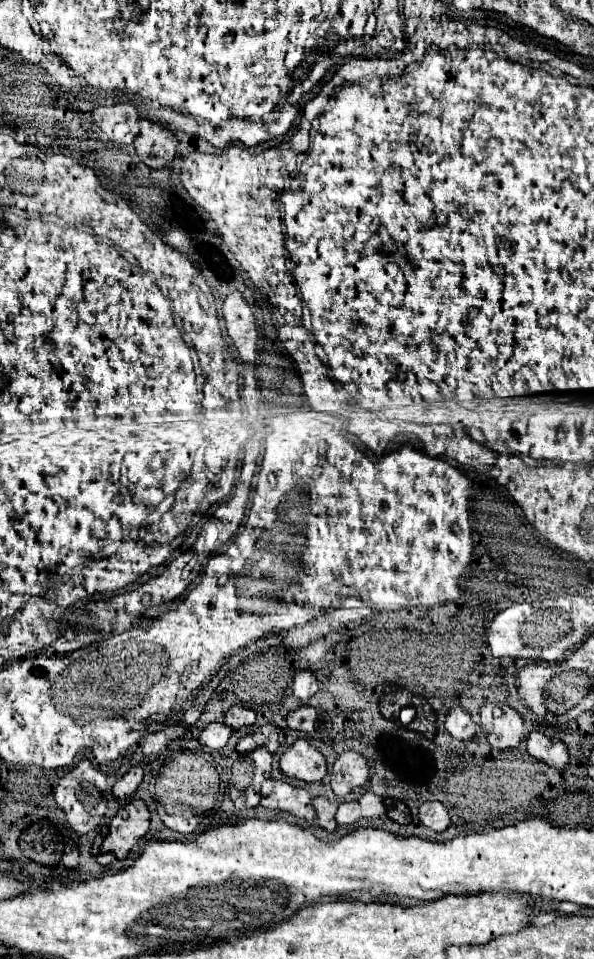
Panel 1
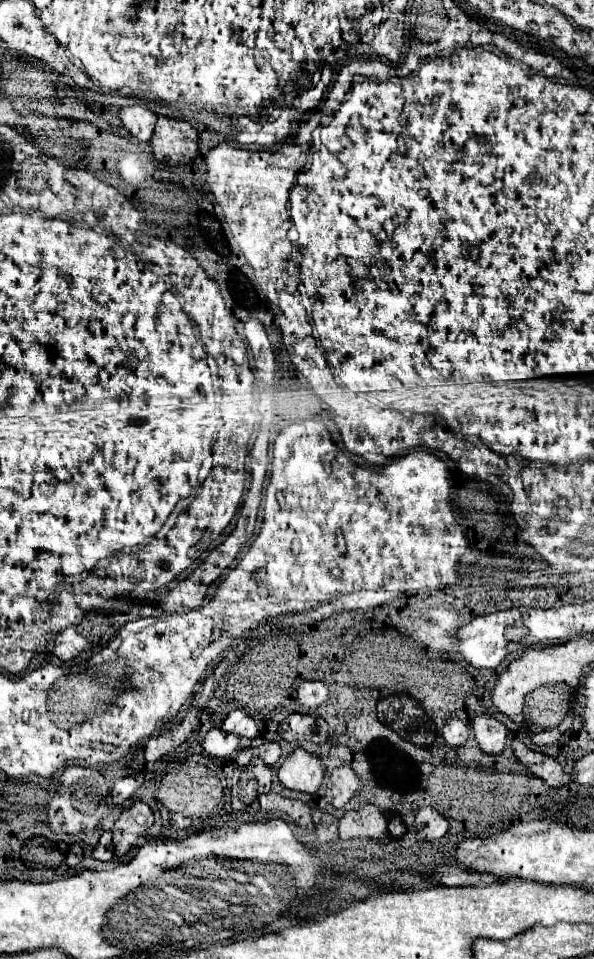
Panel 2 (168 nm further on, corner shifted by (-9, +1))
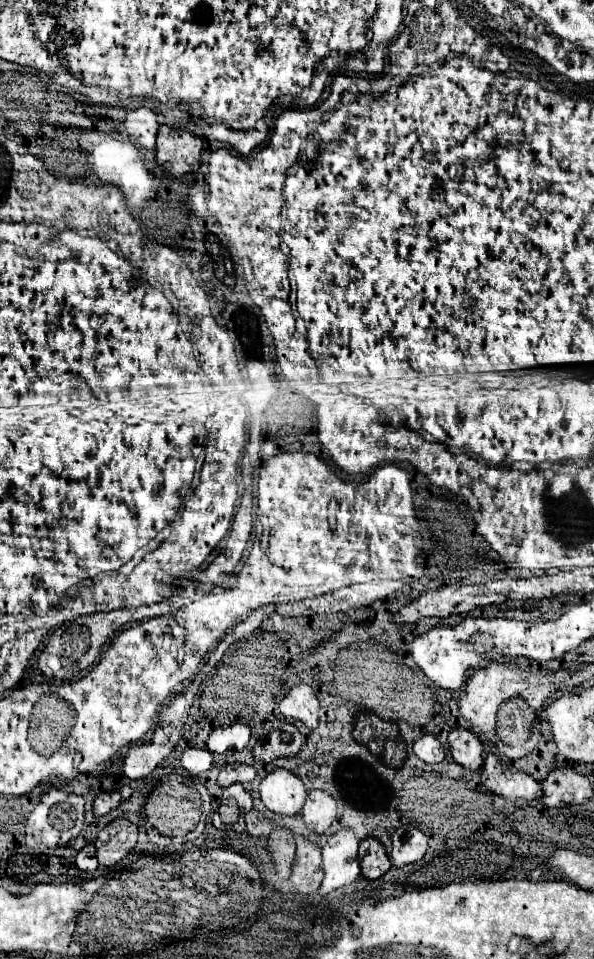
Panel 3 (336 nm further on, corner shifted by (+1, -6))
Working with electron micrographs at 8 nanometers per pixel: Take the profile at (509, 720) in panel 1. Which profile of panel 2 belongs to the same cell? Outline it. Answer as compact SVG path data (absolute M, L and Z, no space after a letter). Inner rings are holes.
M477 715L477 717L473 717L471 727L473 727L475 741L479 743L479 749L481 749L483 753L497 755L497 753L501 753L501 751L505 749L509 731L507 731L507 727L505 727L503 723L499 723L497 719L487 717L487 715Z

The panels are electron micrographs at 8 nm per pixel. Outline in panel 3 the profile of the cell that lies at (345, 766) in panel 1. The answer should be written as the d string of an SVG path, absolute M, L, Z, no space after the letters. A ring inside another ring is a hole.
M311 790L307 796L307 802L303 806L303 820L305 824L315 832L325 832L331 822L335 820L337 804L335 798L329 792L323 790Z

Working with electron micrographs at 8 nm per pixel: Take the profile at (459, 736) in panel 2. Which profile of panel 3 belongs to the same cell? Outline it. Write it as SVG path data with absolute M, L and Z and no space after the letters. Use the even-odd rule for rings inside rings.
M425 734L423 738L419 738L415 742L413 750L427 764L437 764L437 762L441 762L445 758L445 748L439 742L439 738L433 736L433 734Z

